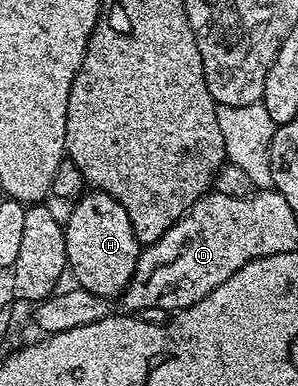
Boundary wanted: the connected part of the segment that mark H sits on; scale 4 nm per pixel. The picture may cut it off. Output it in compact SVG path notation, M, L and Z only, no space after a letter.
M102 192L84 193L70 208L72 208L71 215L67 220L65 219L64 229L70 276L72 274L79 281L76 283L80 290L88 290L102 298L118 299L137 268L141 249L141 243L135 238L133 232L133 224L129 224L129 212L125 212L125 208L121 208L121 204L117 204L117 200L113 200L113 196Z

